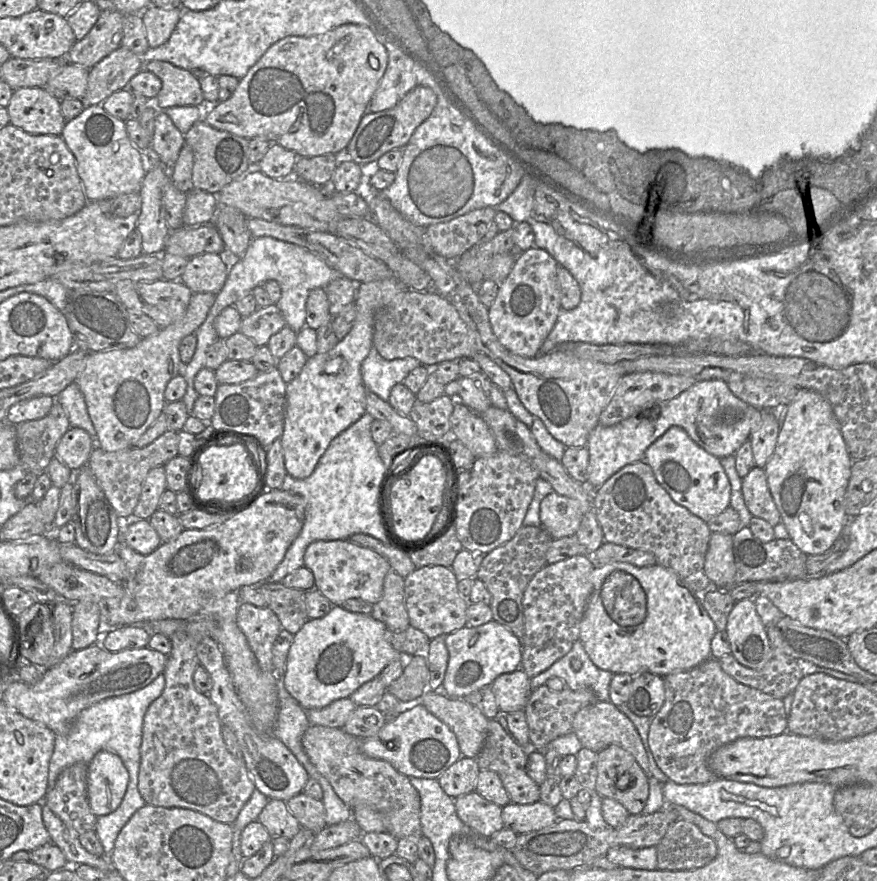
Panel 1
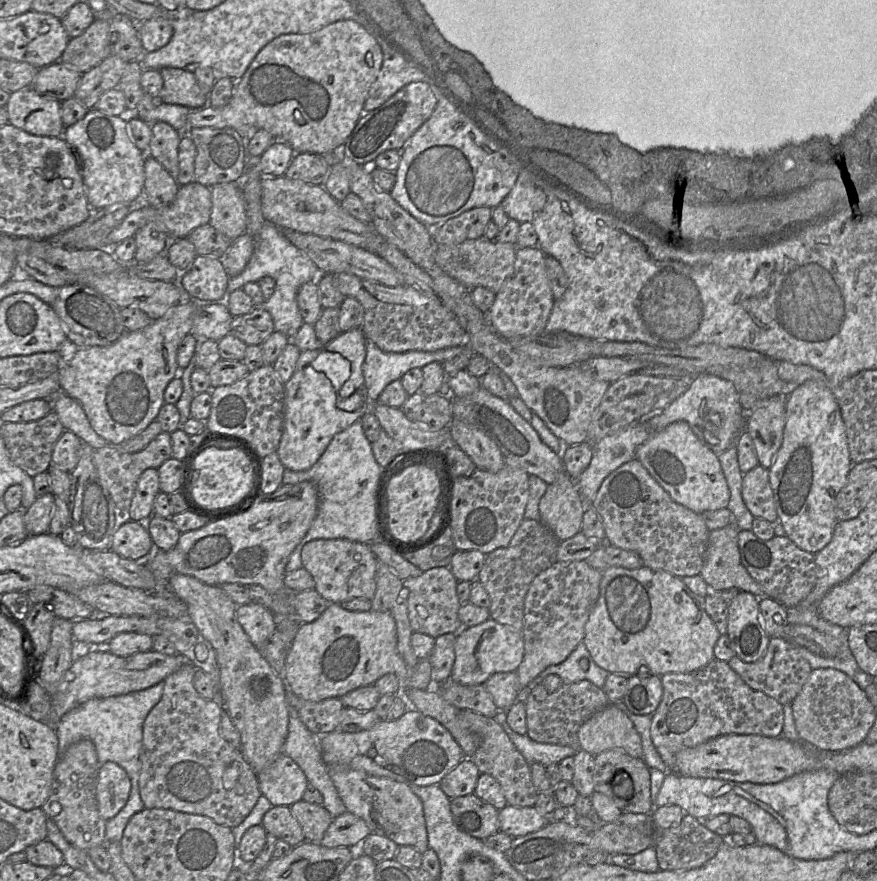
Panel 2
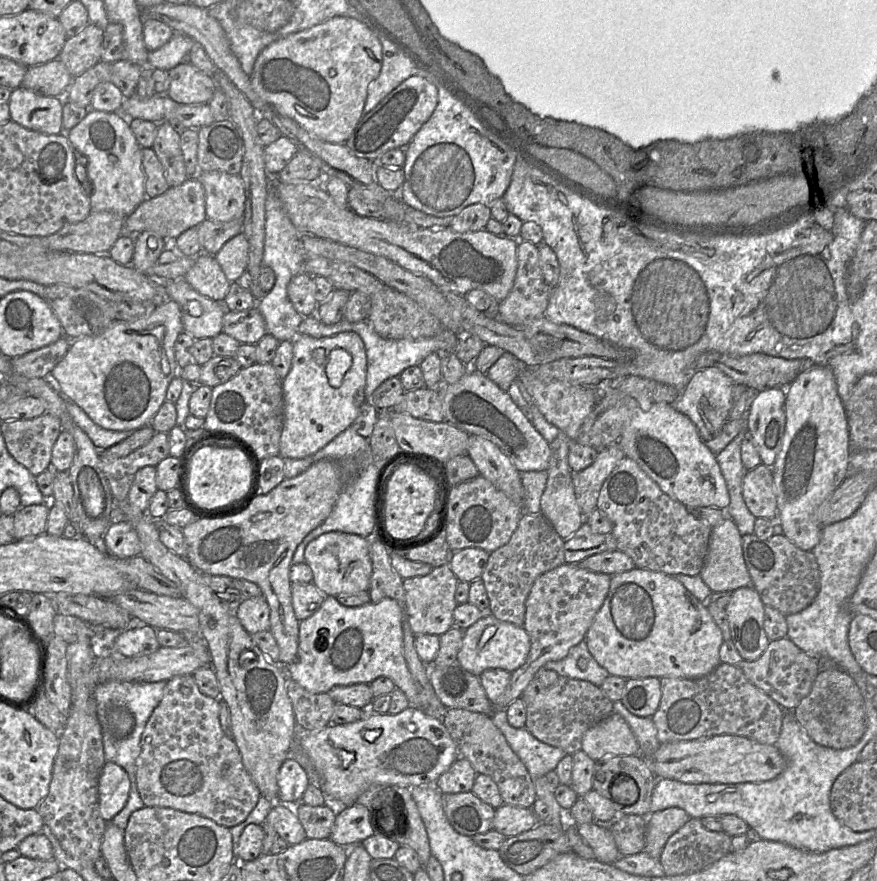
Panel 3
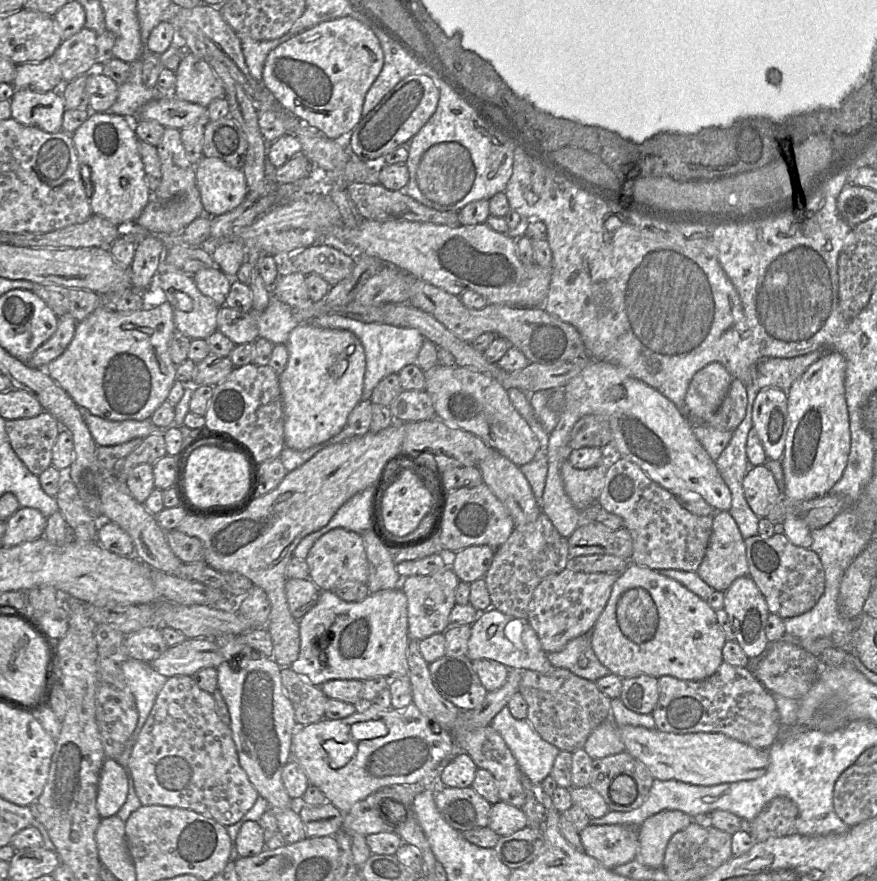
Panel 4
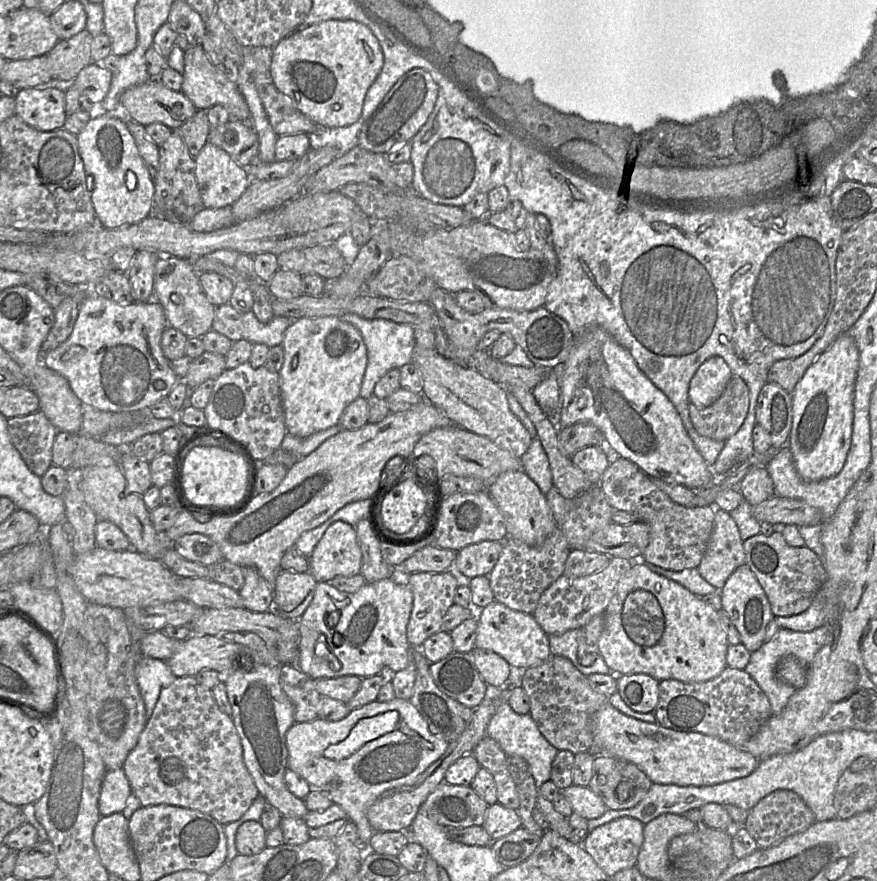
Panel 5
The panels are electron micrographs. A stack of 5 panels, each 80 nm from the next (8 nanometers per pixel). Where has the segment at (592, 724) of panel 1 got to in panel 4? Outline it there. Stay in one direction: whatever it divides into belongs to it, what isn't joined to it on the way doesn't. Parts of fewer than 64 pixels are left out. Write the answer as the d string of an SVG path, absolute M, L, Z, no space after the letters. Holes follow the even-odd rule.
M606 720L592 731L583 749L595 760L622 753L625 746L620 738L618 726L612 720Z

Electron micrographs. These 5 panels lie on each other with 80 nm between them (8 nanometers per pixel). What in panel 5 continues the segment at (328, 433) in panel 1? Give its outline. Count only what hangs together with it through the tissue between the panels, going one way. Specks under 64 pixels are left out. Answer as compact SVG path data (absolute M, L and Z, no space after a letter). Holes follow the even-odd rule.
M337 316L301 318L287 328L281 346L284 362L278 375L287 433L307 438L338 424L345 408L360 397L367 366L367 349L359 330Z

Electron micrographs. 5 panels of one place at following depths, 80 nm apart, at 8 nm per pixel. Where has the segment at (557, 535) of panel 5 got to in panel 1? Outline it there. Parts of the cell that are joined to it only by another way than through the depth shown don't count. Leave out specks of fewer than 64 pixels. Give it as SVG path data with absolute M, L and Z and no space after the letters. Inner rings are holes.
M541 524L541 526L523 526L522 525L512 539L510 539L509 541L504 543L503 545L496 547L495 549L493 549L489 553L485 554L485 556L484 556L482 562L481 562L481 565L479 567L479 570L477 572L477 577L483 582L483 584L485 585L485 587L487 588L487 590L491 594L491 602L490 602L489 605L490 605L491 610L492 610L493 619L496 622L498 622L501 625L508 628L521 641L521 657L522 657L522 639L523 639L523 636L524 636L524 610L523 610L523 604L522 604L524 591L525 591L528 583L530 582L530 580L533 578L533 576L540 569L542 569L545 565L547 565L546 553L547 553L547 550L548 550L552 540L553 540L553 538L542 527L542 524Z

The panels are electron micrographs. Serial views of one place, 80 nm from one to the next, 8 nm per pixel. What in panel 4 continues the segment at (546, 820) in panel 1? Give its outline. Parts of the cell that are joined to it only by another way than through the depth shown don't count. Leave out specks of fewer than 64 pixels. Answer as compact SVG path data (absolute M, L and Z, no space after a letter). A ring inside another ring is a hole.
M500 800L491 806L488 827L500 837L508 836L527 827L527 818L521 808Z

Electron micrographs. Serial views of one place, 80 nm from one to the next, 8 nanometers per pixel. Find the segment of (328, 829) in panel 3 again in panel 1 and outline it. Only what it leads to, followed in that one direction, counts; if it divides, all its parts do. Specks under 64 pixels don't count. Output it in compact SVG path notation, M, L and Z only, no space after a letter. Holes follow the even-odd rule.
M301 792L286 802L301 827L318 833L327 826L322 800L317 800Z

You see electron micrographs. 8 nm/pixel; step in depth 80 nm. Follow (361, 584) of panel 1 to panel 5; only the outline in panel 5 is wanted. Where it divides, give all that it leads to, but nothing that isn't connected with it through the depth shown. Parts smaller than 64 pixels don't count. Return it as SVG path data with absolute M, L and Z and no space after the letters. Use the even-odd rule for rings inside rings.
M336 521L326 530L309 558L309 572L319 582L329 582L337 576L351 577L361 573L362 551L355 527Z

